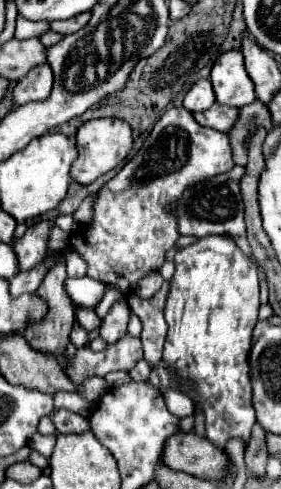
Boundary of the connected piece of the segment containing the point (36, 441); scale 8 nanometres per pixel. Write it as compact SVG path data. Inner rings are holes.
M35 433L35 435L29 439L29 443L27 443L27 445L29 445L31 449L39 451L41 455L49 457L49 455L51 455L51 451L53 451L53 447L55 447L55 433L51 433L51 435Z

